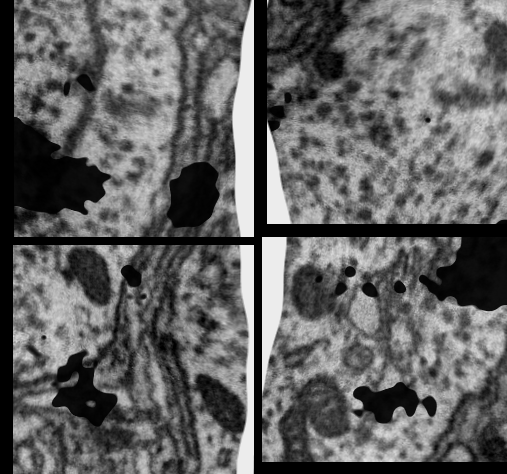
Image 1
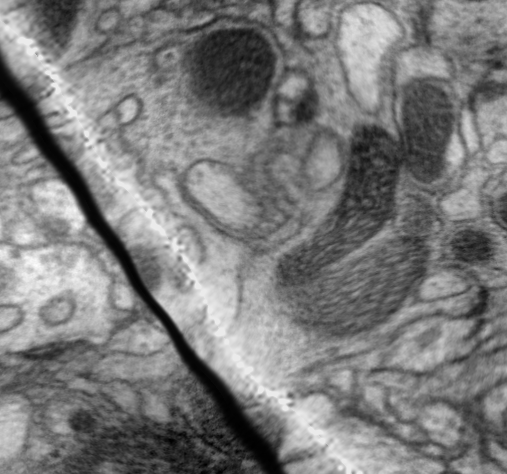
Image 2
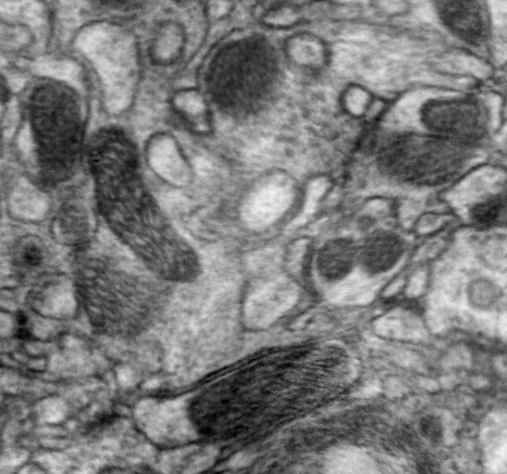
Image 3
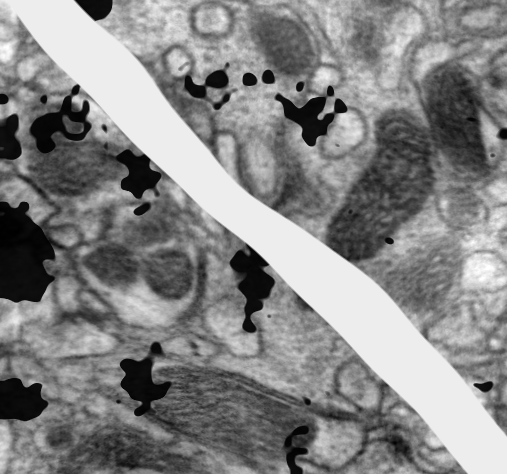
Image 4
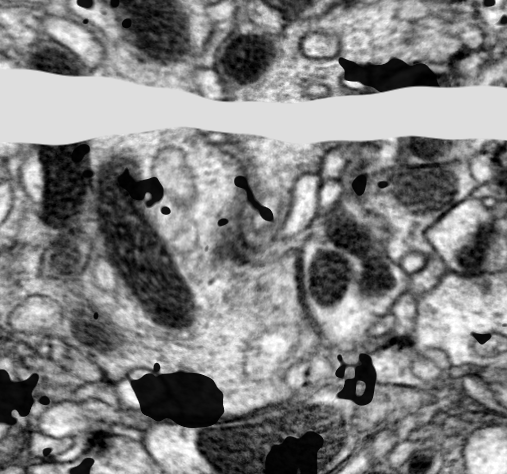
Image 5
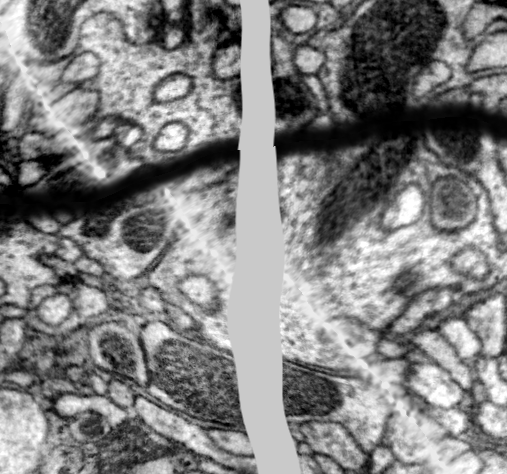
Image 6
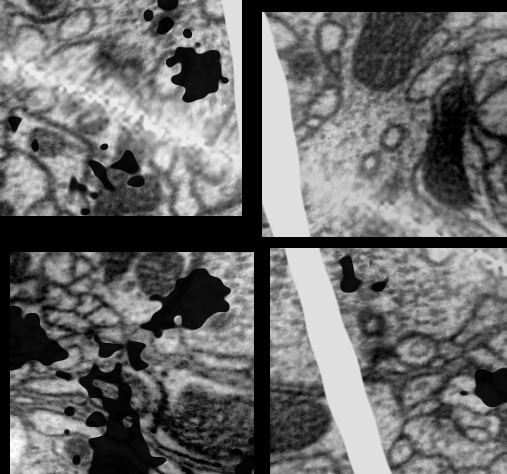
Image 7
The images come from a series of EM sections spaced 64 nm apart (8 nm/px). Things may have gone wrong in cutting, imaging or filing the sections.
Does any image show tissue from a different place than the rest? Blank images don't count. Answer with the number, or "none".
1

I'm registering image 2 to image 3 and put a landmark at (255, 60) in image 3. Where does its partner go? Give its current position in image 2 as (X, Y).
(220, 55)

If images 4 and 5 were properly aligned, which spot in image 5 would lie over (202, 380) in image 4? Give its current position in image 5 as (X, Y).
(301, 420)

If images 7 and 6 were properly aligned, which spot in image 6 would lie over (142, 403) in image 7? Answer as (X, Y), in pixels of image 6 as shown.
(139, 363)

